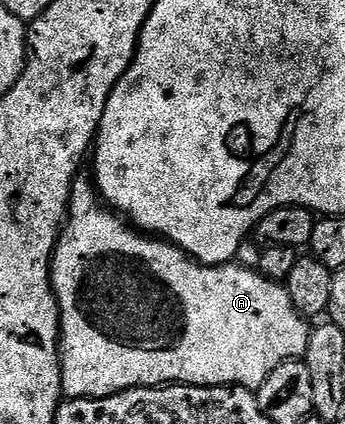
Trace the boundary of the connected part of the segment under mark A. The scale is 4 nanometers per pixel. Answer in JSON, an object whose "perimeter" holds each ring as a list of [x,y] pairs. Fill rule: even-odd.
{"perimeter":[[[84,175],[77,176],[75,183],[72,185],[72,203],[70,206],[70,216],[64,222],[63,229],[60,230],[60,240],[56,243],[56,249],[52,253],[52,289],[56,292],[56,302],[60,304],[60,364],[62,366],[62,383],[64,384],[63,392],[69,398],[77,397],[109,397],[115,393],[121,393],[127,389],[150,389],[161,385],[240,385],[243,389],[259,390],[262,383],[266,383],[266,379],[271,375],[272,370],[276,369],[282,363],[294,361],[303,358],[304,353],[308,349],[308,335],[310,325],[305,318],[294,307],[294,303],[290,299],[287,288],[281,282],[271,281],[261,275],[255,268],[247,269],[244,265],[236,265],[237,263],[229,263],[227,265],[203,265],[202,262],[194,260],[193,257],[183,253],[177,245],[163,240],[155,235],[149,235],[135,227],[133,227],[119,212],[113,211],[102,200],[96,191],[95,184],[91,180],[88,181]]]}

